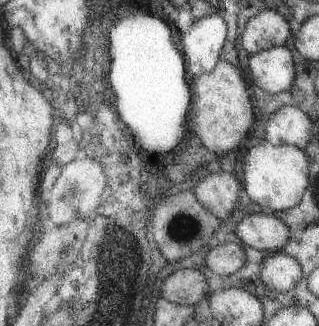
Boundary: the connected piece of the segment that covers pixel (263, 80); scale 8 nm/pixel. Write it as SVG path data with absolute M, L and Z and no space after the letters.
M285 46L249 56L247 70L255 86L271 96L287 92L295 80L295 62Z

